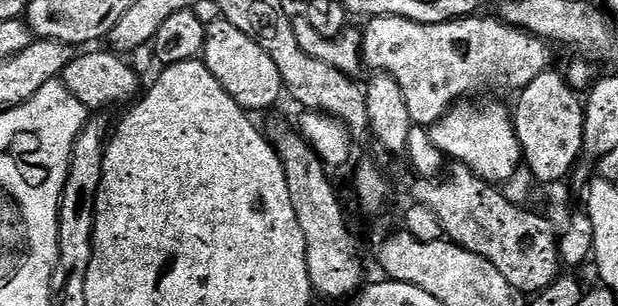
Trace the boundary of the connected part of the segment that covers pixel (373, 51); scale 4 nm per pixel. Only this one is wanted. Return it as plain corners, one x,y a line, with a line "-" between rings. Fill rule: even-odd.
381,16
370,19
363,30
361,42
361,62
371,72
388,74
401,84
401,93
405,96
405,108
409,108
412,123
424,128
434,127
435,123
450,115
458,98
479,96
482,90
525,89
537,76
548,73
552,47
542,38
534,38
524,30
506,26
504,22
490,22
484,16
462,18
441,24
417,24
401,16

